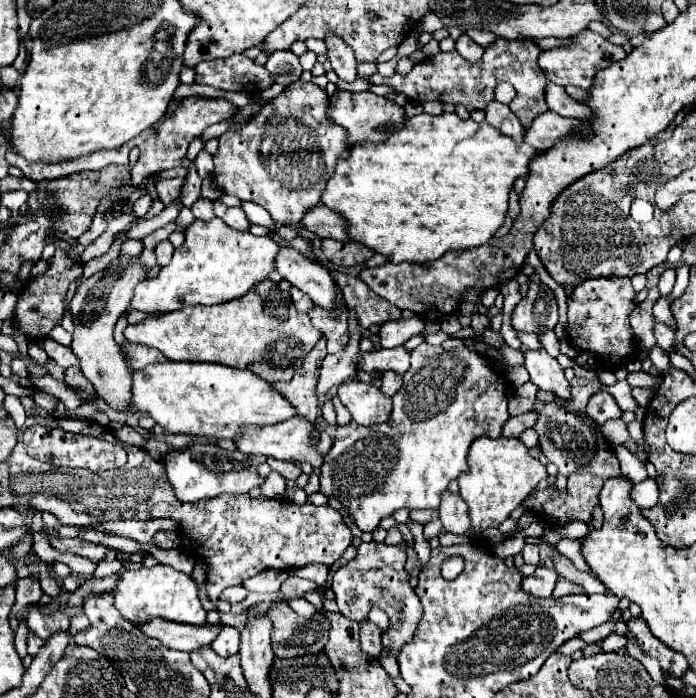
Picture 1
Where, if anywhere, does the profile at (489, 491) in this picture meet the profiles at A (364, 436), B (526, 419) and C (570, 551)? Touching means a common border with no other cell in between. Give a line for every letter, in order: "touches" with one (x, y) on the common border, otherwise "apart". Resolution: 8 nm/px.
A: touches (469, 448)
B: touches (509, 436)
C: apart

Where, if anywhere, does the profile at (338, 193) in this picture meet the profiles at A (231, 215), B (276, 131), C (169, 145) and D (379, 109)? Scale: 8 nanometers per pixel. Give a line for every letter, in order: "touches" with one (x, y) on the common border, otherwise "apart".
A: apart
B: touches (333, 174)
C: apart
D: touches (386, 139)

